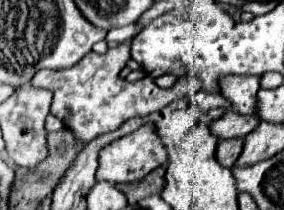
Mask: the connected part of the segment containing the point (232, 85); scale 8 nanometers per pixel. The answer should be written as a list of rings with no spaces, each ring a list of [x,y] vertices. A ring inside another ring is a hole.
[[[255,75],[245,77],[221,77],[219,79],[219,91],[231,101],[233,109],[241,115],[257,115],[255,103],[257,103],[257,91],[259,91],[259,79]]]

